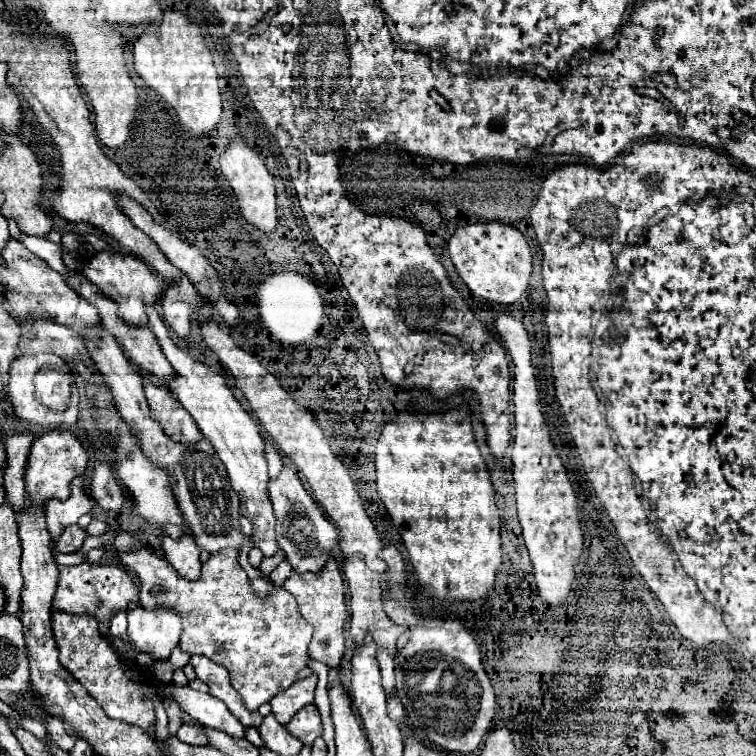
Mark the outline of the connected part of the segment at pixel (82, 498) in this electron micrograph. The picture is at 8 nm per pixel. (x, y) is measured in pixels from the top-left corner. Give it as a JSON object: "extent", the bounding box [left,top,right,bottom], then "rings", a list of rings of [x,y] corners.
{"extent":[47,476,93,538],"rings":[[[83,476],[75,478],[73,488],[71,488],[71,496],[65,502],[59,500],[49,500],[47,502],[47,528],[51,532],[53,538],[57,538],[67,526],[75,524],[83,514],[91,512],[93,508],[93,500],[89,498],[89,494],[85,494],[85,482]]]}

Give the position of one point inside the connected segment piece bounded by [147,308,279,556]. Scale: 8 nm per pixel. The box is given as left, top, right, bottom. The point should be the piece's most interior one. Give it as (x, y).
(203, 391)

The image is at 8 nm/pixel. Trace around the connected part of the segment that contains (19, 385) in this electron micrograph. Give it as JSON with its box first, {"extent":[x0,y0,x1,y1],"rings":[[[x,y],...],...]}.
{"extent":[5,354,79,428],"rings":[[[25,354],[25,356],[17,356],[13,362],[11,362],[11,368],[9,368],[9,382],[7,382],[7,390],[5,390],[5,396],[7,400],[11,402],[13,410],[15,410],[15,416],[21,418],[21,420],[27,420],[31,424],[37,424],[37,426],[43,426],[43,428],[59,428],[59,426],[73,426],[77,422],[77,412],[79,412],[79,398],[77,396],[71,396],[69,398],[69,406],[63,410],[63,412],[57,412],[57,410],[49,410],[45,408],[35,392],[33,392],[33,378],[37,374],[37,370],[45,364],[45,362],[55,362],[53,356],[49,354]]]}

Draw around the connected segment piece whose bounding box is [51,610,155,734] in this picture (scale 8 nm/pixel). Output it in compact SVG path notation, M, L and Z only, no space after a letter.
M53 610L51 628L59 648L59 662L63 664L65 670L71 672L71 676L77 682L83 684L83 688L97 700L97 704L105 710L109 718L139 726L145 732L153 734L155 732L155 708L153 708L155 690L151 686L153 676L145 672L143 684L127 676L119 654L109 646L107 638L99 632L97 624L99 622L91 614L67 614L63 610Z

